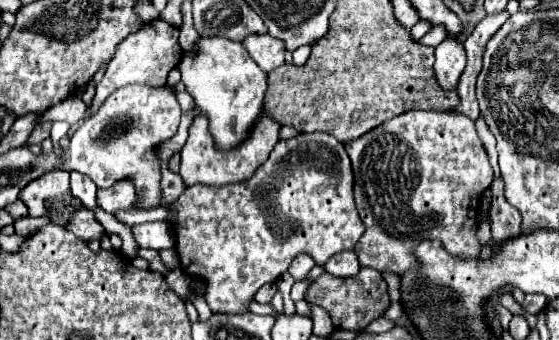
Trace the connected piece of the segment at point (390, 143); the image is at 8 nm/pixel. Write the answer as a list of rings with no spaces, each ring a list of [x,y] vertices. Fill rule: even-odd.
[[[410,110],[348,142],[346,152],[354,170],[356,208],[366,226],[366,232],[354,248],[362,266],[370,266],[380,272],[406,272],[416,266],[412,248],[426,238],[440,240],[448,252],[454,252],[454,256],[478,254],[478,206],[484,190],[490,188],[494,174],[472,120],[452,112]]]

